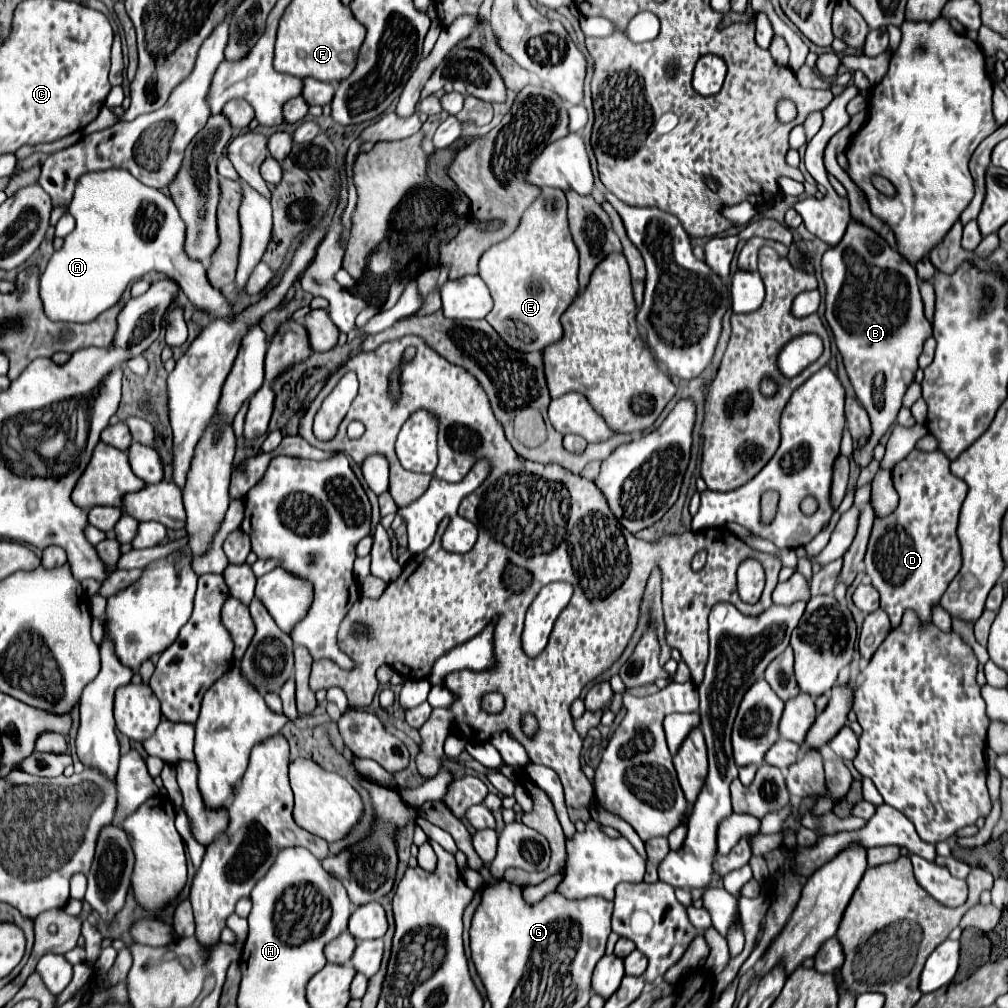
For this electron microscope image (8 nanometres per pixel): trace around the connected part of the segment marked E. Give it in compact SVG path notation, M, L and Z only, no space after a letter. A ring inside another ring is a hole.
M543 187L541 195L523 213L519 227L505 241L491 245L481 255L479 277L489 287L495 303L485 319L511 349L523 353L545 349L563 335L559 317L579 291L577 267L579 253L567 225L565 193Z

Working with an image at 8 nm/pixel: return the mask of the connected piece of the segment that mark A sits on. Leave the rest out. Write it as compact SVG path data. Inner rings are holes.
M121 169L85 173L75 185L69 213L75 217L75 229L65 237L63 247L53 253L47 269L41 275L41 299L45 305L45 315L51 321L89 323L97 319L103 311L111 309L121 299L131 281L137 281L151 271L175 279L197 309L203 309L227 321L229 317L233 317L227 299L221 295L219 289L209 285L205 265L201 261L191 261L191 257L185 253L185 223L181 221L173 199L163 195L159 189L143 185L129 171Z

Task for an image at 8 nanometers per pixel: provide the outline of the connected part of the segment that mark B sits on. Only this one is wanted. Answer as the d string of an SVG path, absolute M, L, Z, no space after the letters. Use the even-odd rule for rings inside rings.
M851 219L845 237L823 253L821 269L827 289L825 319L833 331L855 395L871 417L873 435L869 445L853 451L857 465L863 467L871 461L873 447L883 433L895 423L901 399L913 383L917 357L923 351L925 339L933 335L933 327L923 313L915 267L861 221ZM875 381L877 397L873 395Z

